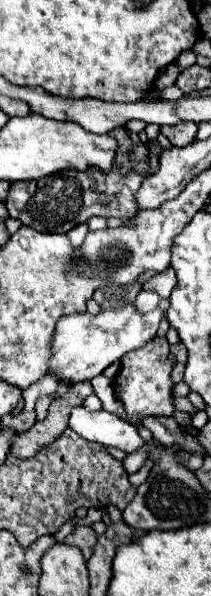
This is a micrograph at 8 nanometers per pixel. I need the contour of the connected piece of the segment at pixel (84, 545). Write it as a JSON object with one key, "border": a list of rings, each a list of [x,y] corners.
{"border":[[[77,525],[77,527],[75,527],[75,531],[73,531],[71,535],[67,535],[67,537],[65,537],[65,543],[67,543],[67,545],[77,545],[77,547],[83,551],[85,559],[89,559],[89,557],[91,557],[91,553],[93,553],[95,539],[97,539],[97,535],[95,535],[95,531],[93,531],[91,527]]]}

